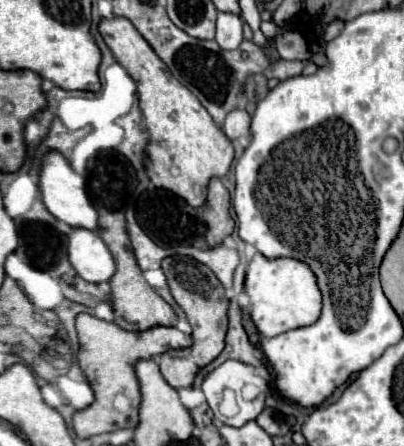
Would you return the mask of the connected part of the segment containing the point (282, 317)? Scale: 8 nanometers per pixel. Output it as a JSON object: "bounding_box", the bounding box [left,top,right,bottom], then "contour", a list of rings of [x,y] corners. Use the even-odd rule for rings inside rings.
{"bounding_box":[246,253,322,337],"contour":[[[256,253],[246,269],[246,293],[250,297],[250,317],[262,337],[276,337],[284,331],[312,325],[320,317],[322,295],[308,265],[296,259],[266,259]]]}

